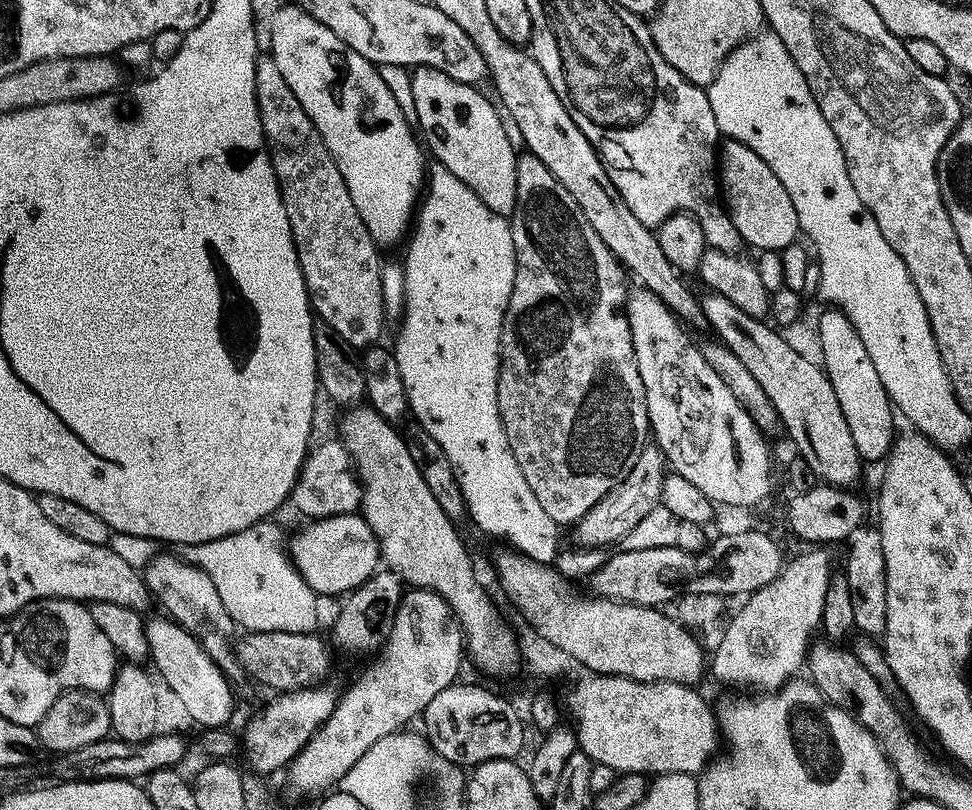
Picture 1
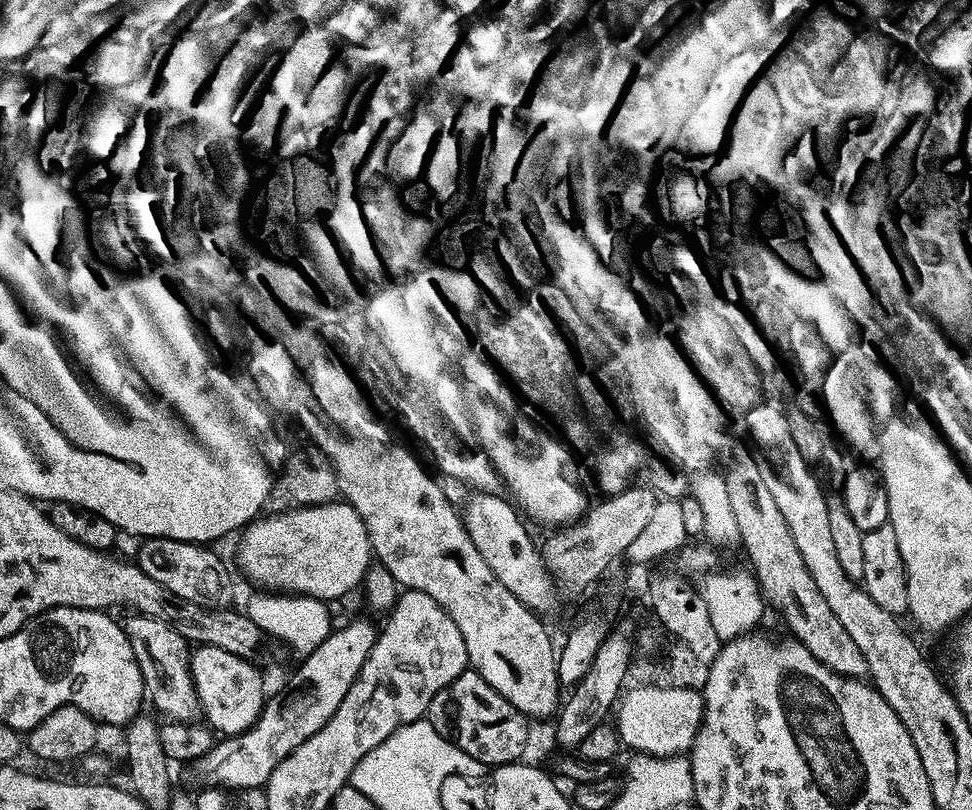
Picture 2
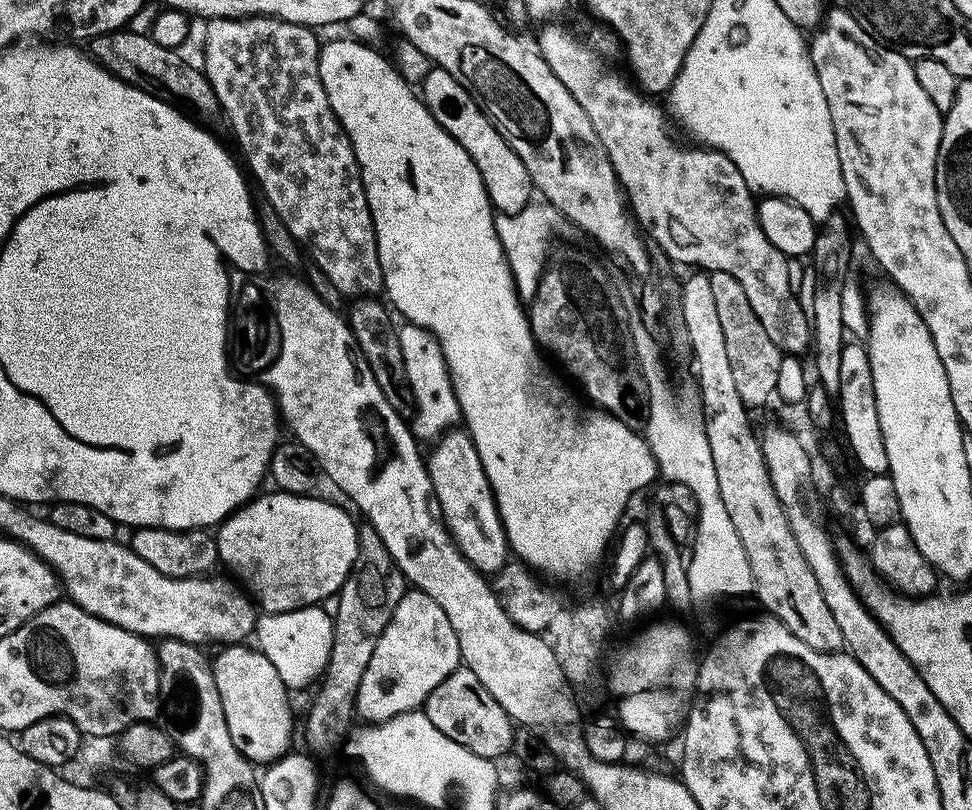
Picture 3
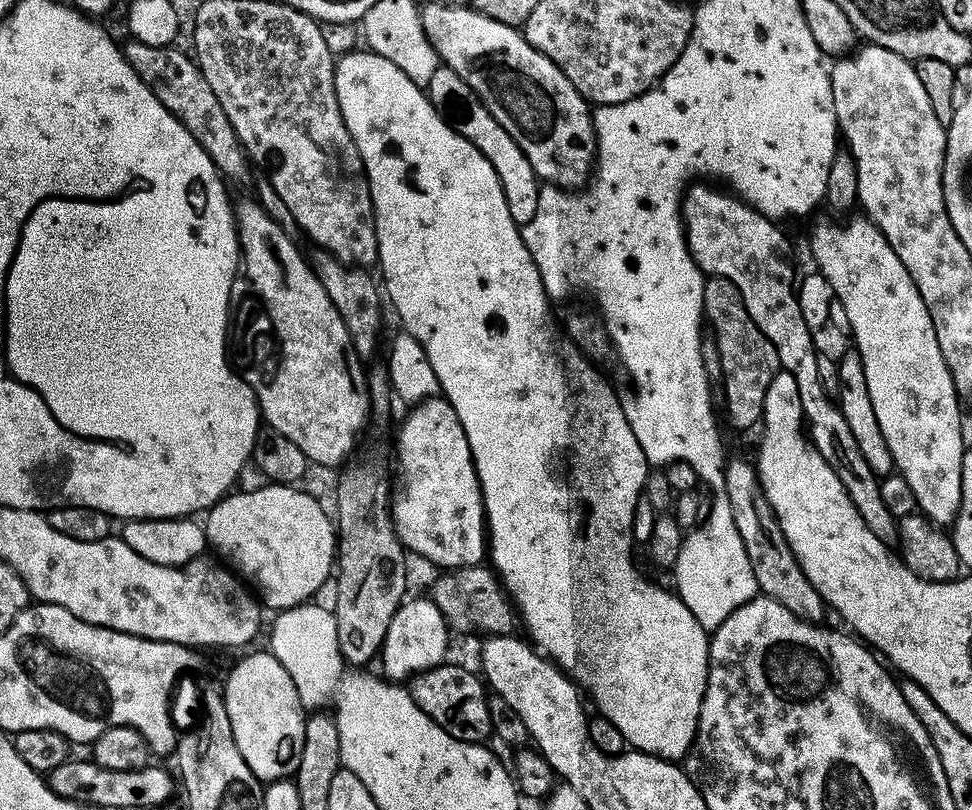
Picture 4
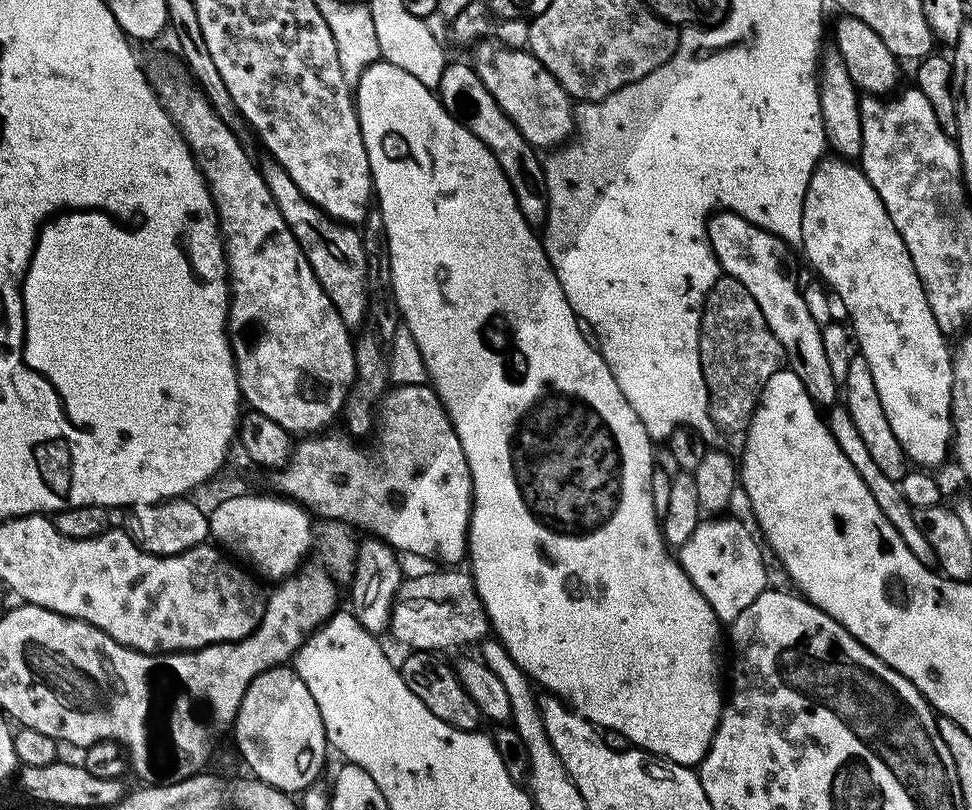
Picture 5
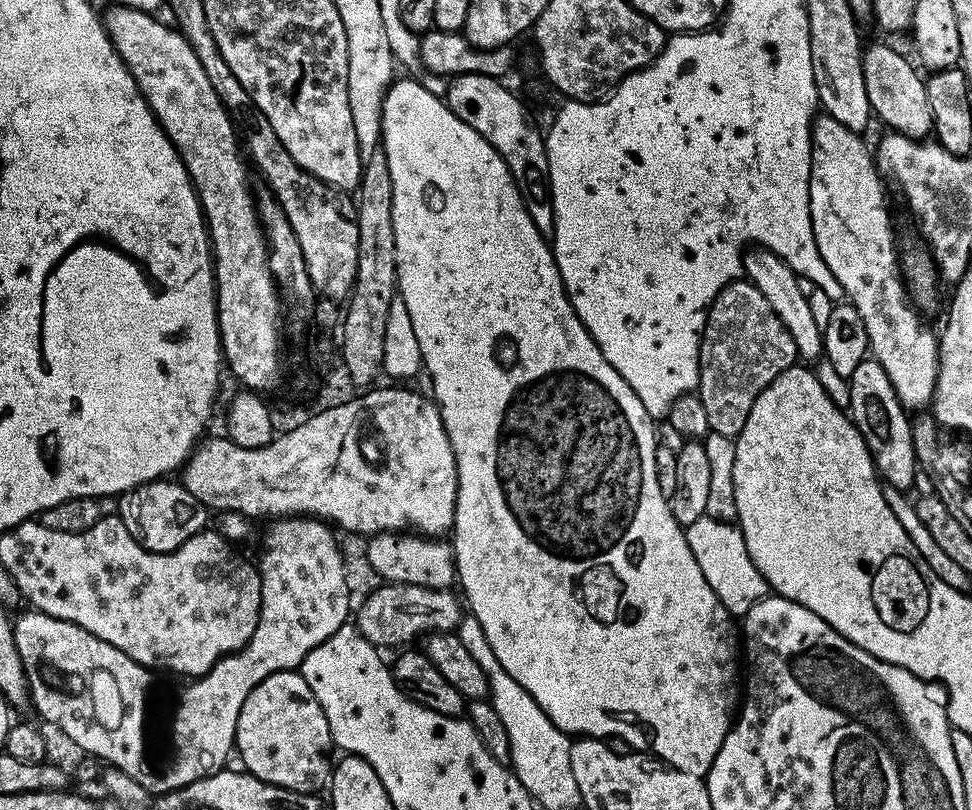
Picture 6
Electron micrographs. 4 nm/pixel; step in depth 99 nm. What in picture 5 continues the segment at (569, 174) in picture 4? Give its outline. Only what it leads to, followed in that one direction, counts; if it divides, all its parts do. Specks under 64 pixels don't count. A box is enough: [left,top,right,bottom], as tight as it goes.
[470,42,574,150]

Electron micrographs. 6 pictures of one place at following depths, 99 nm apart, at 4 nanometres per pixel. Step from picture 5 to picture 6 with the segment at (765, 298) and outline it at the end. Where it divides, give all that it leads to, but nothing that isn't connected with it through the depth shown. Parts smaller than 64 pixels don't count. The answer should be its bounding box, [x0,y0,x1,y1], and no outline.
[743,247,824,362]

